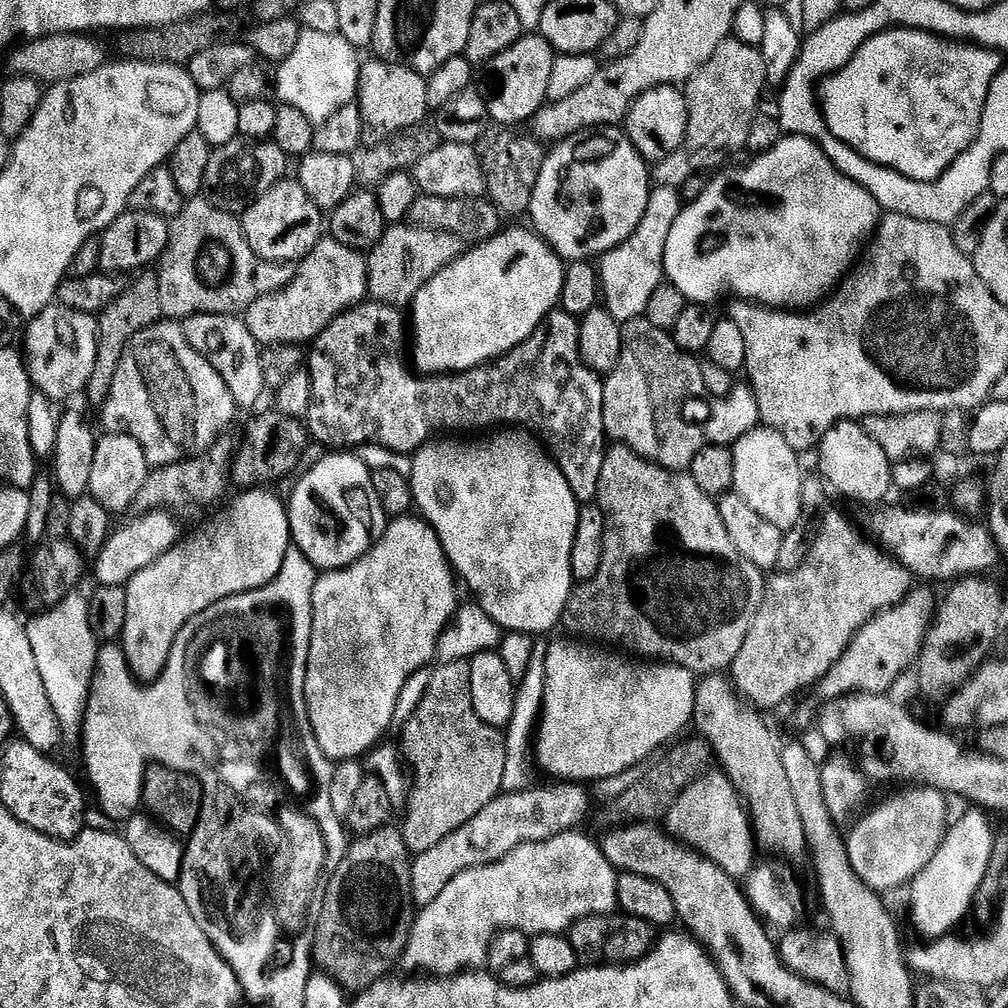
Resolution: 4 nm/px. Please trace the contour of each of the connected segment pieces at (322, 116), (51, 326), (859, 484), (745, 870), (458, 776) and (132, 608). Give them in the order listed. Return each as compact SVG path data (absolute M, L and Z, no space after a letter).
M301 31L294 54L290 54L290 58L286 58L275 69L276 96L279 103L294 106L294 110L302 110L302 114L306 114L306 118L310 118L310 122L314 125L326 122L326 118L331 118L336 111L342 110L342 106L355 101L356 91L360 85L362 63L361 57L356 56L359 56L357 49L352 48L350 42L346 42L346 38L338 34L314 34Z
M59 304L44 309L27 327L24 352L28 373L36 389L32 393L28 425L30 446L37 458L48 458L55 452L60 421L58 412L52 409L51 402L43 394L54 400L64 400L87 389L94 362L97 360L98 332L99 321L93 313L70 310Z
M843 420L835 424L820 439L818 445L820 454L819 475L826 481L829 489L848 500L857 500L860 504L879 505L888 495L893 495L892 465L893 460L886 458L882 446L866 434L863 423L855 420Z
M709 771L680 795L678 802L674 802L668 811L666 831L669 836L687 844L731 876L747 877L757 863L758 845L748 809L723 771Z
M446 660L439 666L441 668L431 669L426 694L412 711L412 717L403 721L401 728L404 729L398 741L402 759L410 769L410 791L406 796L402 835L412 854L430 850L430 846L438 846L446 834L454 834L454 830L458 830L458 826L466 826L466 822L470 822L478 810L490 806L493 798L501 795L502 774L506 774L504 732L494 726L486 726L486 722L482 722L474 710L474 698L470 694L469 661Z
M267 487L249 488L239 493L240 497L229 508L224 508L209 524L204 524L193 536L185 535L179 544L162 554L158 562L146 566L126 587L126 626L122 637L124 657L130 670L141 682L157 680L164 673L166 662L172 653L178 634L195 615L214 606L220 599L242 595L266 586L280 573L288 559L292 527L288 521L285 501L275 496Z

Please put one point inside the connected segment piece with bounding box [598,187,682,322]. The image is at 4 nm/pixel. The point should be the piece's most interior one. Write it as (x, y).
(629, 274)

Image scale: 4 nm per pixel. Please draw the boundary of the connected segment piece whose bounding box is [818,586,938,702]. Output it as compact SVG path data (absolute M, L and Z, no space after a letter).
M913 587L901 604L896 604L893 608L878 613L872 620L868 620L866 626L862 626L860 633L850 642L846 654L842 654L842 658L834 662L832 669L820 679L818 691L825 696L823 698L825 701L831 702L840 700L844 696L855 696L857 692L869 692L875 696L883 696L893 691L891 688L899 682L900 675L911 664L913 667L919 661L924 639L928 636L928 625L931 624L932 617L936 615L938 596L935 596L928 588L931 587Z

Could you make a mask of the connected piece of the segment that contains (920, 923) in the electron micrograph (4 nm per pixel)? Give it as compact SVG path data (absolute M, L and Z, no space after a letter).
M968 810L965 816L960 816L951 821L950 827L944 834L944 840L940 844L938 854L930 863L916 875L916 879L910 885L912 891L912 920L920 932L925 932L925 937L939 938L955 933L956 927L968 916L968 911L977 903L980 887L986 878L986 870L990 866L990 854L994 854L994 842L997 829L992 829L993 817L984 810Z

